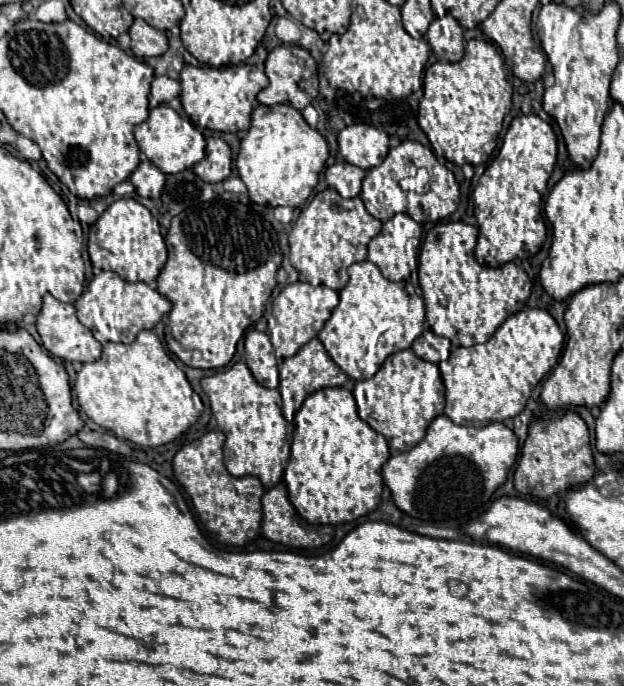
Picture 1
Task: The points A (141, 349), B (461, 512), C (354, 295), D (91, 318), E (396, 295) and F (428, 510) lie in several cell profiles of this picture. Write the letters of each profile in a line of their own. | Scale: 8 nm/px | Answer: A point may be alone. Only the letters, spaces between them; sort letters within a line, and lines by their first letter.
A
B F
C E
D

